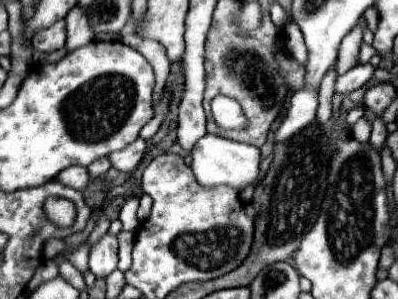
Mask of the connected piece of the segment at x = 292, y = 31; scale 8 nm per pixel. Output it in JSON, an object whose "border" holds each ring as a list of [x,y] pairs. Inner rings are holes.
{"border":[[[289,23],[289,25],[285,27],[285,43],[287,43],[287,49],[289,49],[291,53],[299,55],[299,63],[301,63],[301,65],[307,65],[307,55],[309,55],[309,51],[307,51],[307,45],[305,45],[303,35],[301,35],[301,31],[299,31],[297,25]]]}

